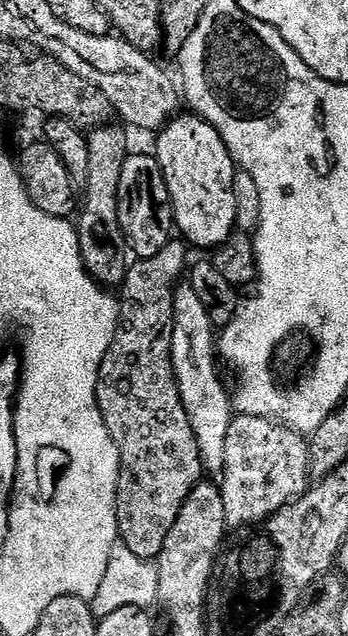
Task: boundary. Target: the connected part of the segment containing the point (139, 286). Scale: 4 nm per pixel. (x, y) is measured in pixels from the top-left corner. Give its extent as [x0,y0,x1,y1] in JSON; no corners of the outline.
[97,240,205,560]

